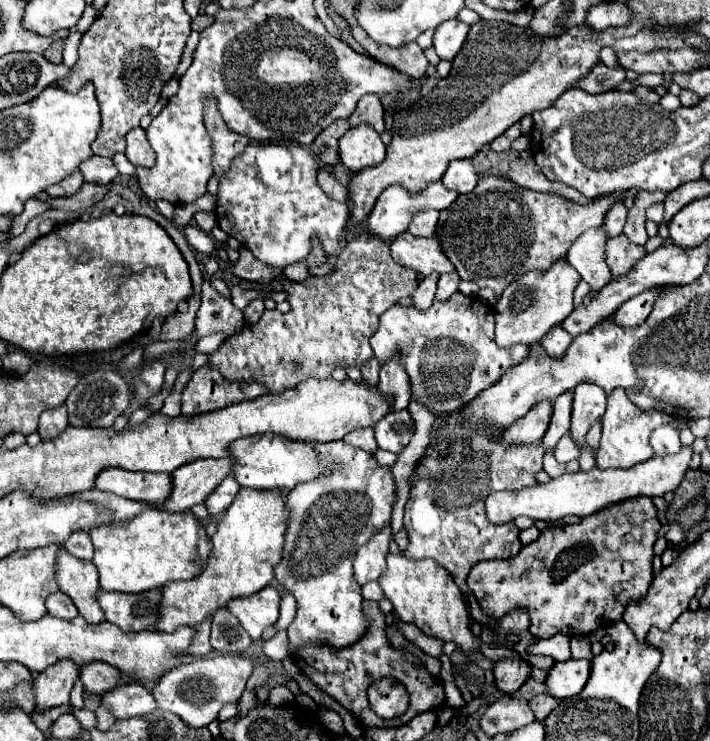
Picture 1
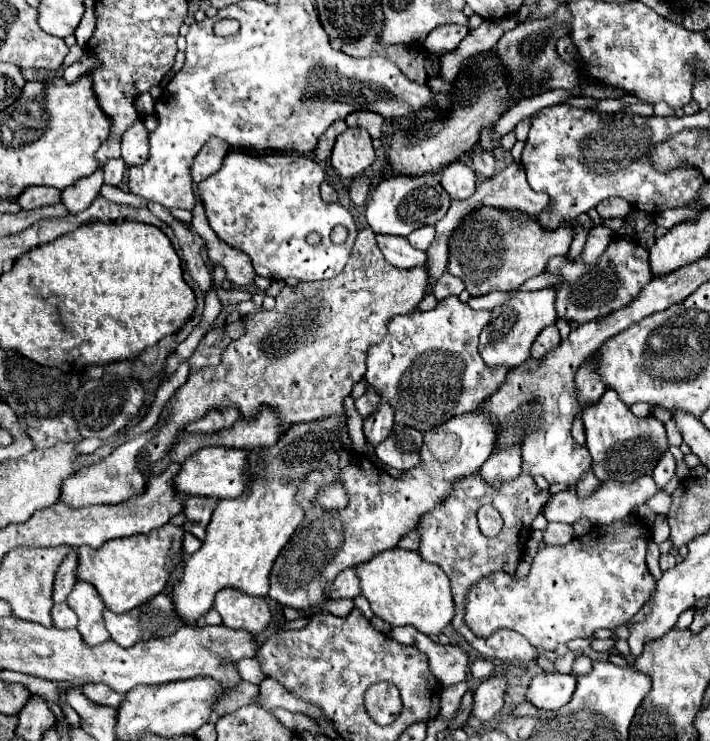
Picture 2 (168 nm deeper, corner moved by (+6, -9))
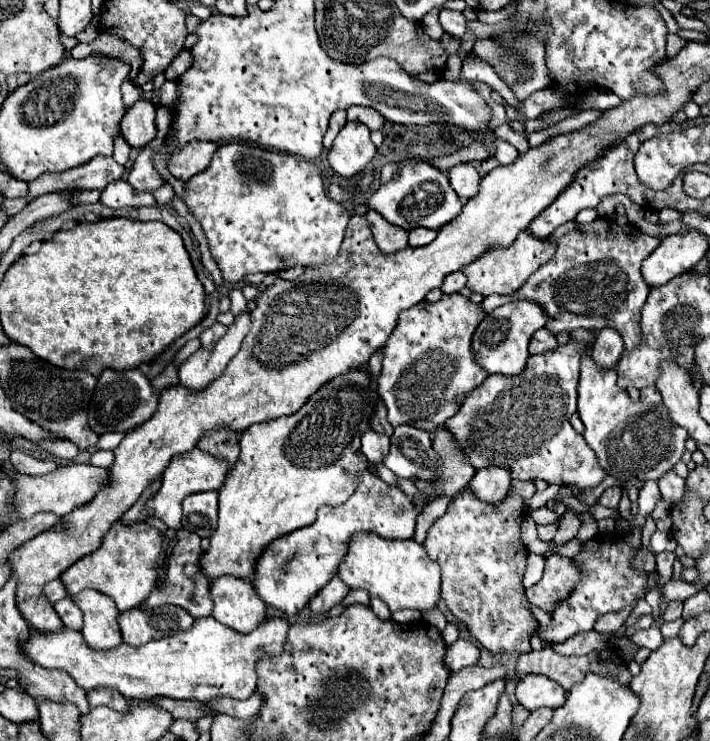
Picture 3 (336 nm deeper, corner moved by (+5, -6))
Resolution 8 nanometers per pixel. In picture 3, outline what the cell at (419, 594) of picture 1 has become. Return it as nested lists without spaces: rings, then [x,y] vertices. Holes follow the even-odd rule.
[[[355,535],[339,567],[339,577],[351,589],[365,589],[371,597],[379,597],[391,611],[429,611],[435,609],[441,599],[441,569],[427,557],[423,545],[413,539],[387,541],[377,535]]]

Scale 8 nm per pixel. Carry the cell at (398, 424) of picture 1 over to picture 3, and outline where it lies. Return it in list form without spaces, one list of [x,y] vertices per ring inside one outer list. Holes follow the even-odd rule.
[[[399,425],[391,435],[391,449],[383,463],[399,477],[431,481],[437,473],[439,457],[431,449],[431,437],[427,431]]]

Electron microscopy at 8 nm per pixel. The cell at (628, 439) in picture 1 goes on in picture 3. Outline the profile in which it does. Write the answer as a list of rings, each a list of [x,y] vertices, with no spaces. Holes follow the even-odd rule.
[[[585,355],[581,361],[577,413],[585,425],[583,437],[587,445],[597,453],[599,465],[621,483],[631,479],[659,479],[659,475],[669,471],[685,451],[687,431],[671,421],[667,407],[663,403],[633,403],[627,391],[617,387],[615,369],[599,369],[589,355]]]

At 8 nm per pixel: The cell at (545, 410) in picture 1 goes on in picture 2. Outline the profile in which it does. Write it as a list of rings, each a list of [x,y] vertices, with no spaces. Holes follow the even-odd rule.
[[[518,448],[502,450],[492,454],[484,462],[484,466],[480,468],[480,476],[488,480],[490,486],[500,486],[502,482],[508,482],[520,474],[520,464],[522,464],[522,458]]]

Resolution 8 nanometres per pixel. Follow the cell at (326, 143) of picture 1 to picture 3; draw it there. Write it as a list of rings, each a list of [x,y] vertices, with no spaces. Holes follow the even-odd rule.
[[[335,111],[335,113],[331,115],[329,129],[327,129],[325,139],[323,139],[323,145],[325,145],[327,149],[333,145],[333,139],[337,137],[337,133],[343,129],[343,125],[345,125],[345,123],[347,123],[347,119],[345,119],[345,111]]]

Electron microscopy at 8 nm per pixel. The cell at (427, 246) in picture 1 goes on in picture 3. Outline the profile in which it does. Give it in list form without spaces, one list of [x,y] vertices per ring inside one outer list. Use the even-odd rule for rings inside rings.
[[[373,211],[367,213],[367,221],[375,237],[375,243],[383,253],[393,255],[407,247],[407,231],[387,223],[383,217],[379,217],[379,213],[373,213]]]

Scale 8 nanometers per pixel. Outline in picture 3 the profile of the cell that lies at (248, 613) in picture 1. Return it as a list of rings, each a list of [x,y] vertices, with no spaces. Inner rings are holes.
[[[223,575],[219,579],[213,579],[211,583],[211,599],[213,599],[213,617],[225,625],[229,625],[231,629],[239,631],[239,633],[249,633],[253,631],[257,625],[261,625],[265,621],[265,603],[257,597],[255,587],[251,581],[245,579],[237,579],[233,575]]]

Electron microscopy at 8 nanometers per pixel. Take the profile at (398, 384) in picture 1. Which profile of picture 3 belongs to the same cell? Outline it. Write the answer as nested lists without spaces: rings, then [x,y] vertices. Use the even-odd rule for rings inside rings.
[[[369,429],[369,431],[363,433],[361,443],[363,443],[363,453],[365,453],[365,457],[367,457],[371,463],[377,463],[377,461],[383,461],[383,457],[387,455],[389,435],[377,433],[377,431]]]

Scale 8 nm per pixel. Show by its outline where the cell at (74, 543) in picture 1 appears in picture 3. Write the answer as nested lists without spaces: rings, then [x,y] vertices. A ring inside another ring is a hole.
[[[55,579],[55,581],[49,581],[49,583],[45,585],[45,595],[47,595],[47,599],[49,599],[51,603],[55,603],[55,601],[59,601],[59,599],[69,597],[69,591],[63,587],[63,581],[61,581],[61,579]]]

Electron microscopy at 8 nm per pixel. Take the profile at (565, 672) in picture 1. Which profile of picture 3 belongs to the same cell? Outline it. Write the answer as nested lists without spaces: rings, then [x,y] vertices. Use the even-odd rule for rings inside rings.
[[[525,675],[517,685],[517,701],[529,711],[539,707],[557,709],[565,703],[565,689],[545,675]]]

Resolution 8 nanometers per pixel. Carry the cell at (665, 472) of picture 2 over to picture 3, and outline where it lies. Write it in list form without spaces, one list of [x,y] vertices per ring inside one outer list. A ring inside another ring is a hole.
[[[667,471],[659,477],[659,491],[663,495],[663,499],[669,503],[669,505],[675,505],[681,501],[683,497],[683,491],[685,491],[685,479],[681,479],[675,471]]]

